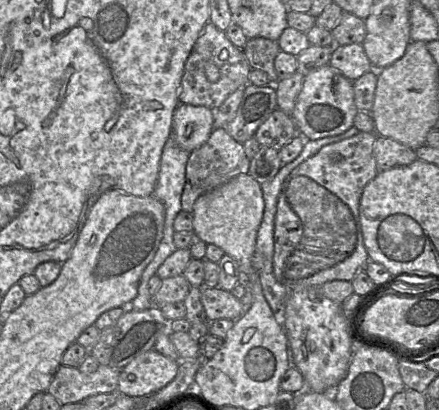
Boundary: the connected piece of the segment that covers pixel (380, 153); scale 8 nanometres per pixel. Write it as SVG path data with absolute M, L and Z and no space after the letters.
M377 136L374 158L378 172L407 166L417 159L415 150L391 138Z

